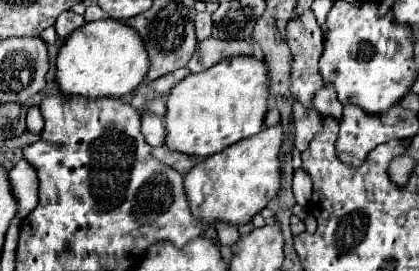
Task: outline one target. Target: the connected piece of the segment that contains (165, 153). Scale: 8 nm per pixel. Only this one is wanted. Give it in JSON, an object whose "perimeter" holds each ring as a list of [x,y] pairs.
{"perimeter":[[[163,145],[151,149],[151,155],[153,155],[155,159],[159,159],[163,165],[167,165],[167,167],[179,171],[179,173],[187,173],[187,171],[197,163],[195,157],[187,157],[187,155],[181,155],[181,153],[171,153],[171,151],[165,149]]]}

